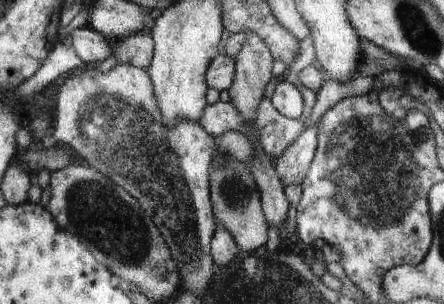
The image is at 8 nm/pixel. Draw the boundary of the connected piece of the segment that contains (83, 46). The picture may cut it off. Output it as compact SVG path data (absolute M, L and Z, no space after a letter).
M89 25L76 28L72 32L72 36L72 48L86 66L98 68L102 62L111 56L108 41Z

